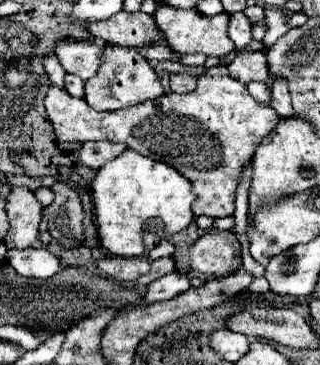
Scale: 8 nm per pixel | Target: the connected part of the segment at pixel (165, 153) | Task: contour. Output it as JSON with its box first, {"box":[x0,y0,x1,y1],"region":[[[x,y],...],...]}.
{"box":[46,65,280,217],"region":[[[224,65],[210,67],[206,75],[198,79],[198,85],[192,93],[162,95],[154,101],[144,101],[140,105],[120,111],[102,111],[102,113],[94,111],[84,99],[76,99],[68,95],[64,89],[50,85],[46,95],[46,111],[54,125],[54,133],[60,141],[124,143],[146,157],[152,157],[156,161],[162,161],[178,169],[186,179],[190,179],[192,191],[198,197],[198,201],[194,203],[194,215],[208,215],[208,217],[228,217],[234,213],[234,199],[236,199],[238,181],[242,177],[242,167],[250,165],[254,151],[258,149],[262,139],[268,137],[272,129],[280,123],[280,117],[278,113],[274,113],[274,107],[254,101],[252,95],[248,93],[248,87],[242,81],[232,79]]]}

